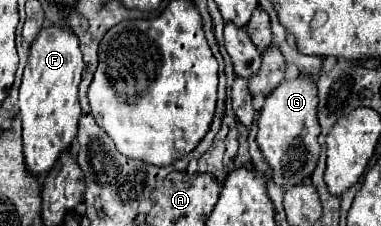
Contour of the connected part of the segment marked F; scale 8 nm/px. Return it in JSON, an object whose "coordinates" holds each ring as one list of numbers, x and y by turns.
{"coordinates":[[43,27,35,37,29,61,19,87,19,115,23,121,23,155,25,167,31,175,47,175,57,157,67,151,77,135,77,121,81,115,77,89,83,73,83,55,77,35,69,29]]}

